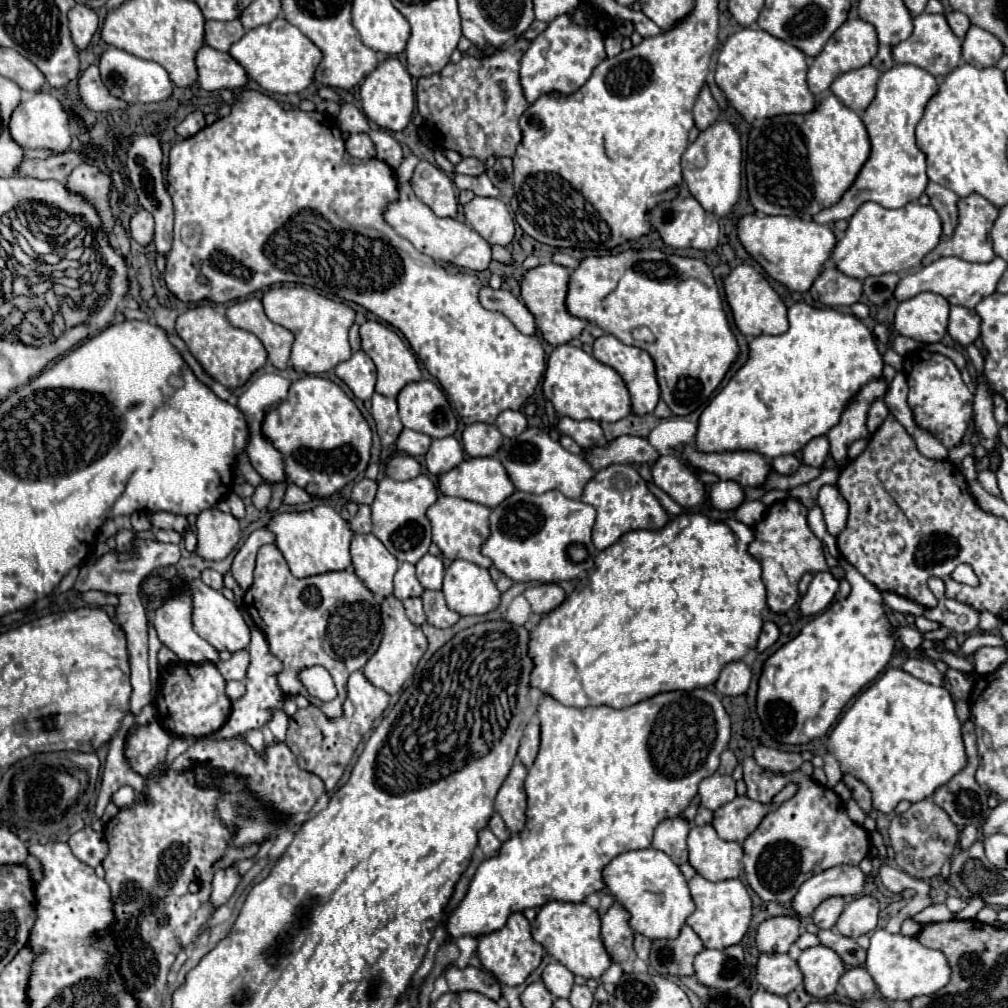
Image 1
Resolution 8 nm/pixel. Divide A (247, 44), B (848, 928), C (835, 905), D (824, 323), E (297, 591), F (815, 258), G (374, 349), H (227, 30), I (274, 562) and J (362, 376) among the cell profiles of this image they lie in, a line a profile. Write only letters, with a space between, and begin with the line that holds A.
A
B
C
D
E I
F
G
H
J

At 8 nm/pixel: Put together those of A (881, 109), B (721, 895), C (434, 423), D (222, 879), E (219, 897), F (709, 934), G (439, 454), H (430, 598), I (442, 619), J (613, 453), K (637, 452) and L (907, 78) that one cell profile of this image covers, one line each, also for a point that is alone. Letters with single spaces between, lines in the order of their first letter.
A L
B F
C
D E
G
H I
J K

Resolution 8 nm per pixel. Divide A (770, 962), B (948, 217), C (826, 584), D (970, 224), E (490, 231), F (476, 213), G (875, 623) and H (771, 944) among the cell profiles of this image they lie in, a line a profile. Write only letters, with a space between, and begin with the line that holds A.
A
B
C
D
E F
G
H

